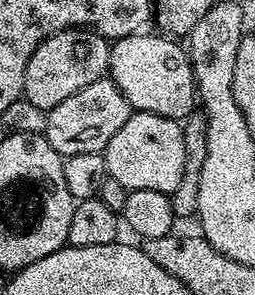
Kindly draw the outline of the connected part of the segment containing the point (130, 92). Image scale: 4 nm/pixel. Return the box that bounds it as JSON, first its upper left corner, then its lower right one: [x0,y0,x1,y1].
[108,34,199,121]

